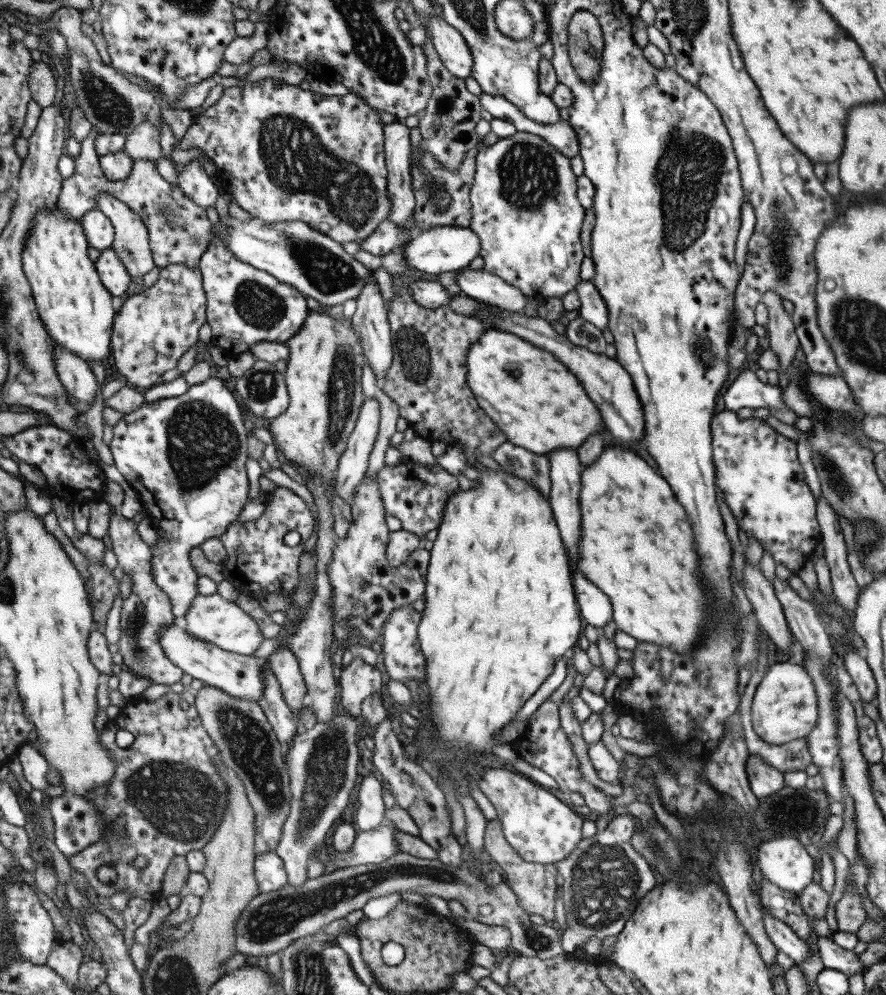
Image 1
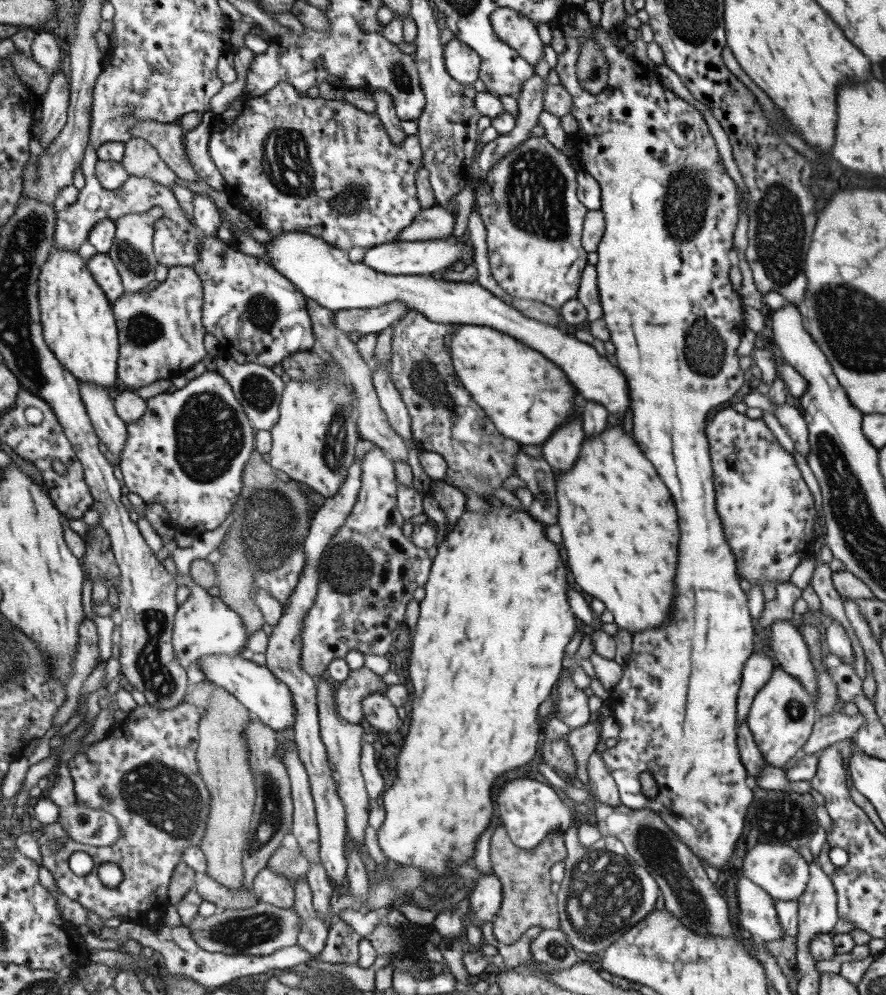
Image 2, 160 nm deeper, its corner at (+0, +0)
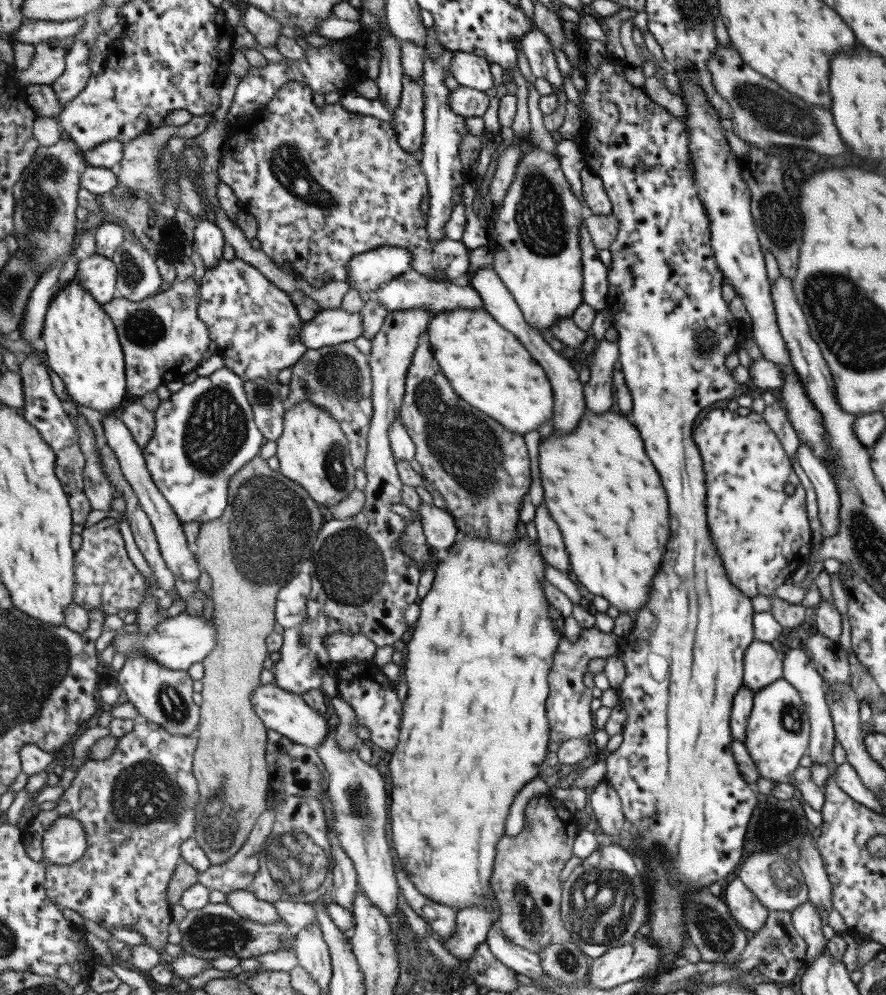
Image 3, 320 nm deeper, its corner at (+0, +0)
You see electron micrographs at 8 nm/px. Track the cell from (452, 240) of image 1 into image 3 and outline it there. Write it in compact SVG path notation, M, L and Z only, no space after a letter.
M385 245L356 256L349 264L348 279L360 294L370 295L409 269L411 252L402 246Z

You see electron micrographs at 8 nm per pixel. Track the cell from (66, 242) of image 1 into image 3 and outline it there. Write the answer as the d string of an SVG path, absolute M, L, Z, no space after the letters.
M78 277L54 296L42 338L48 366L62 379L66 393L77 404L100 414L121 408L127 395L126 354L113 319L105 306L82 286Z

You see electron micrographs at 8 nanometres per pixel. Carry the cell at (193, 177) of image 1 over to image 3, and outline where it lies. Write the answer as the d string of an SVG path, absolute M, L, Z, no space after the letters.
M204 218L198 221L194 230L193 242L204 262L205 270L219 266L224 258L226 238L225 233L216 222L211 223Z

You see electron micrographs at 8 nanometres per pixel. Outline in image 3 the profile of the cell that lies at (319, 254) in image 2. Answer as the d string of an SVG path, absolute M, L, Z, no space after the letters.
M409 269L405 274L384 284L379 290L371 292L370 298L379 299L389 310L411 310L415 307L425 307L432 316L443 311L455 309L483 309L479 295L468 284L459 287L449 280L432 280L429 275Z

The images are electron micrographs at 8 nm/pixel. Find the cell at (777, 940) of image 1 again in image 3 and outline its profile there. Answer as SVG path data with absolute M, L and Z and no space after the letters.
M738 877L733 878L728 884L723 884L721 895L728 912L741 929L748 935L761 930L769 911L757 901L757 897L741 883Z

